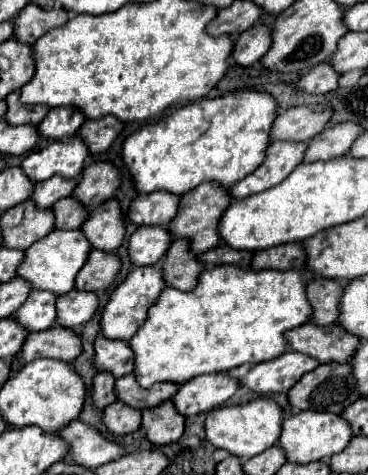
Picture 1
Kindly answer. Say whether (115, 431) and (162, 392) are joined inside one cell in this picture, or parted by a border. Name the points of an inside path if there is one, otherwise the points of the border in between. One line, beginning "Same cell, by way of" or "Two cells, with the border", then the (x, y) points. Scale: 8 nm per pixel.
Two cells, with the border (117, 401), (124, 402), (127, 406), (130, 406), (135, 410), (142, 411)

